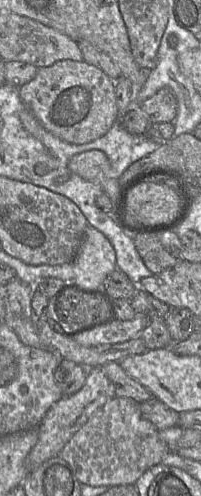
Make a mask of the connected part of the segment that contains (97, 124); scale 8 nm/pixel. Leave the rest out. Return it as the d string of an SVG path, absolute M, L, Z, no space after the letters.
M60 60L39 68L36 76L21 86L18 92L41 125L68 143L79 145L98 139L118 120L115 81L84 60Z

